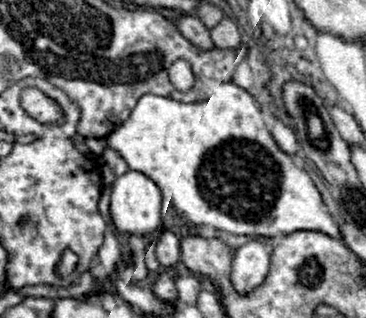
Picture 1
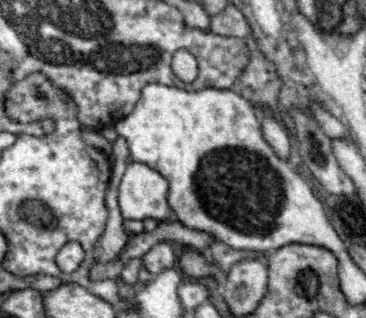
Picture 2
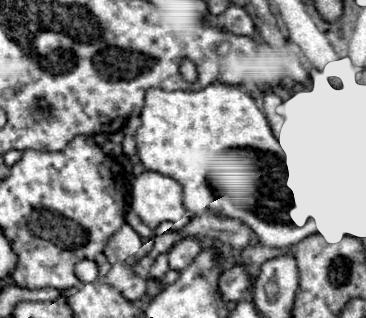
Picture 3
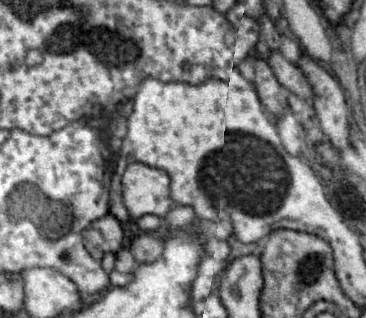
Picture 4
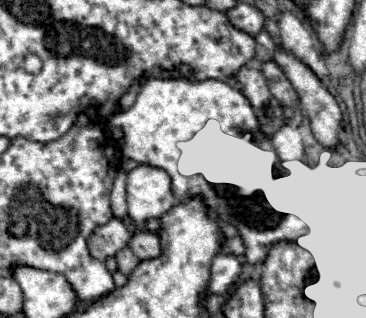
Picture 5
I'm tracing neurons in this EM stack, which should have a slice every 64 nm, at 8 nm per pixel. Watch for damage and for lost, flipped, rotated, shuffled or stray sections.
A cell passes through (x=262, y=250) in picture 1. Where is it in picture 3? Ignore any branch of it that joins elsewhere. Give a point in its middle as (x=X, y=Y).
(x=275, y=290)

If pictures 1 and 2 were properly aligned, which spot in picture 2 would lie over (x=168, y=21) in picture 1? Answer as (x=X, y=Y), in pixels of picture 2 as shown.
(x=172, y=11)

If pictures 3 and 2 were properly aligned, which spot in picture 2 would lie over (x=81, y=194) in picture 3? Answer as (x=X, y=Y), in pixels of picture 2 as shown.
(x=69, y=183)

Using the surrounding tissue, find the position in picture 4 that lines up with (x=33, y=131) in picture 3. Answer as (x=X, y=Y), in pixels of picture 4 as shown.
(x=26, y=111)

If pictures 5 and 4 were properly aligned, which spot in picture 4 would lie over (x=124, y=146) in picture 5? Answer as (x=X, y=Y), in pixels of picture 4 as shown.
(x=123, y=143)

